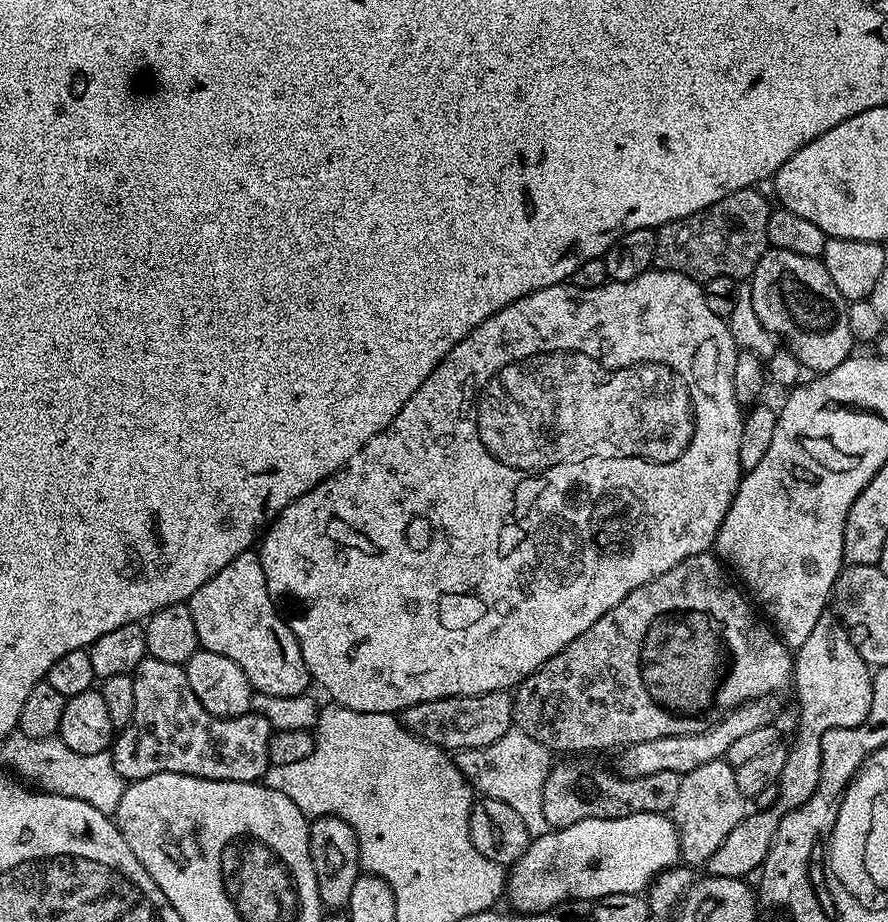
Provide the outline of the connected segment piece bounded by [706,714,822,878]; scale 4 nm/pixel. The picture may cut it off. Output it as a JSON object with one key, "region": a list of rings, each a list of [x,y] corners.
{"region":[[[800,714],[797,715],[796,724],[799,728],[794,744],[788,748],[786,763],[782,766],[782,773],[777,780],[776,802],[768,809],[749,811],[742,822],[738,822],[738,825],[730,830],[725,841],[708,860],[706,870],[709,875],[744,878],[752,871],[755,873],[763,865],[766,854],[769,853],[770,843],[773,842],[773,836],[777,833],[782,818],[790,810],[805,805],[817,789],[822,766],[821,731],[816,729],[813,720]]]}

